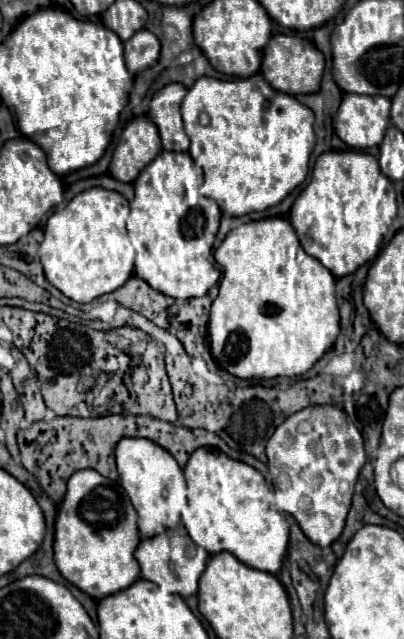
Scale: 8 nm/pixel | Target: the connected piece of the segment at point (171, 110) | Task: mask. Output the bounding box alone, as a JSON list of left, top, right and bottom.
[148,84,190,152]

